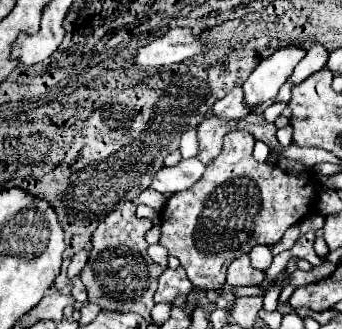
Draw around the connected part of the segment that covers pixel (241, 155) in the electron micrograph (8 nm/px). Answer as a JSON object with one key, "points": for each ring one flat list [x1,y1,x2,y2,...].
{"points":[[247,130,225,134,221,154,189,190,173,194,161,212,161,240,199,290,217,290,225,284,225,268,255,244,273,246,285,230,311,212,317,200,315,176,287,174,275,164,253,158,255,138]]}

